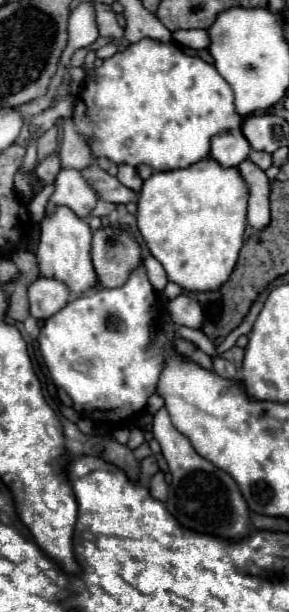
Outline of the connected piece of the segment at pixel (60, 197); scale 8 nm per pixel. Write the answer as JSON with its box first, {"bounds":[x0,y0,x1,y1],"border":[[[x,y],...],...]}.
{"bounds":[46,169,98,219],"border":[[[62,169],[54,181],[54,193],[46,203],[46,215],[50,215],[56,207],[66,205],[72,209],[80,219],[86,219],[94,209],[98,195],[94,189],[82,179],[80,171],[76,169]]]}

